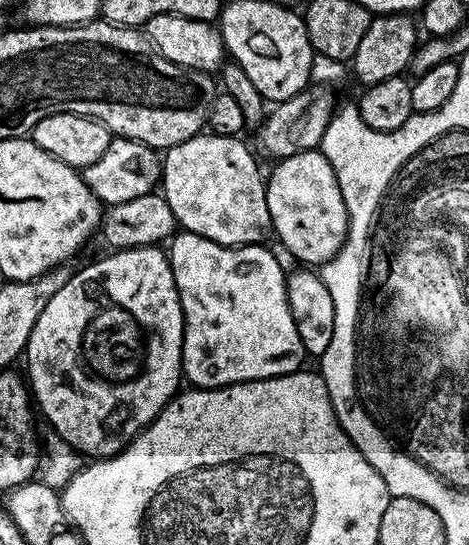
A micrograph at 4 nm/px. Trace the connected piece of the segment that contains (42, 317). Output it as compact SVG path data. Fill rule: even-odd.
M158 245L147 247L120 249L110 253L109 257L97 260L79 272L69 280L62 283L61 289L46 300L37 315L37 321L29 335L29 343L26 344L23 360L29 363L29 376L27 384L31 389L32 399L36 407L45 415L47 423L53 427L52 431L68 442L74 453L89 454L91 458L105 459L116 456L125 448L126 444L144 431L153 423L158 414L165 409L166 404L178 395L177 383L182 383L183 373L181 370L182 338L184 336L184 316L182 314L181 299L178 296L178 288L174 282L174 272L171 270L168 253ZM167 328L167 340L160 340L157 336L145 336L149 331L155 334L163 333Z

